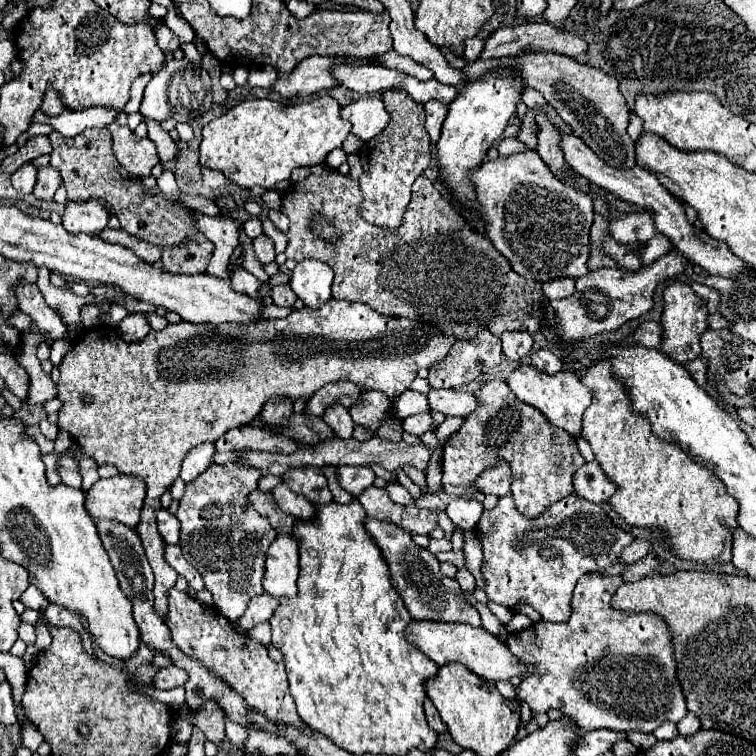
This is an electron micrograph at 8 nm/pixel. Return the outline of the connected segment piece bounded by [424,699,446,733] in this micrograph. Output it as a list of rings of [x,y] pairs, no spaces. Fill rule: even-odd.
[[[430,699],[424,701],[424,711],[426,711],[426,719],[428,719],[430,727],[432,727],[436,733],[446,731],[446,723],[442,723],[442,719],[440,719],[440,715],[438,715],[438,711],[436,711],[436,707],[432,705]]]

